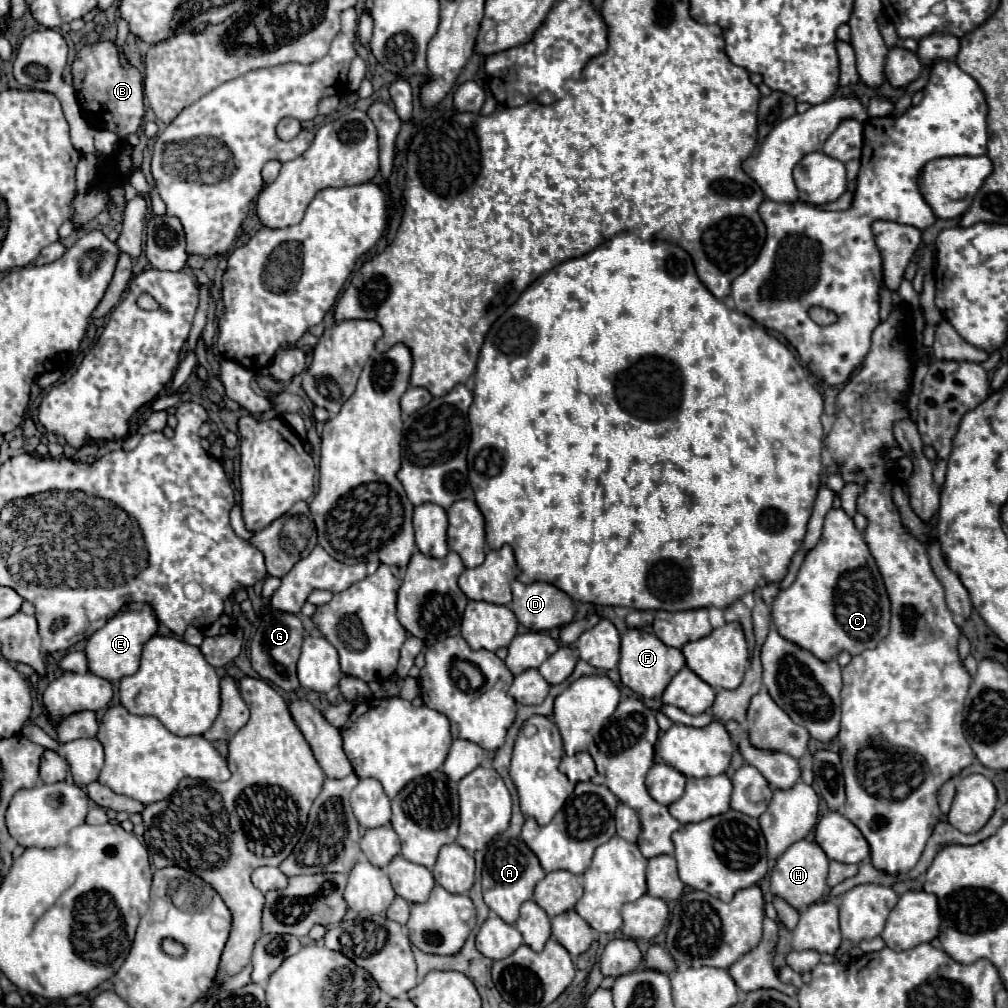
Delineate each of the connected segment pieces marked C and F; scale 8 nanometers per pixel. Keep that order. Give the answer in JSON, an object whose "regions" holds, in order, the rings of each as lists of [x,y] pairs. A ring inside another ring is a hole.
{"regions":[[[[831,508],[825,516],[821,540],[813,550],[807,552],[795,582],[775,596],[771,618],[783,638],[795,642],[797,646],[813,652],[819,660],[827,662],[833,660],[841,650],[847,650],[855,656],[867,648],[875,648],[877,642],[889,632],[889,608],[889,596],[885,592],[877,564],[863,540],[863,534],[855,528],[853,520],[841,508]]],[[[629,628],[621,636],[621,660],[619,660],[621,682],[643,698],[659,698],[665,686],[671,682],[673,674],[677,674],[683,666],[685,666],[685,656],[681,654],[681,650],[665,646],[655,634],[647,630]]]]}

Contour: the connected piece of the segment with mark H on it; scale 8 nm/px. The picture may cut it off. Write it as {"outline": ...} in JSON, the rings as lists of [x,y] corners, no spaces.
{"outline":[[[809,840],[795,842],[777,860],[777,864],[775,864],[773,872],[771,872],[771,892],[775,896],[785,898],[797,910],[803,908],[803,906],[815,904],[827,892],[827,882],[825,882],[827,880],[827,866],[829,866],[829,858],[821,850],[821,846],[817,846],[817,842],[813,842],[813,840],[811,842]]]}

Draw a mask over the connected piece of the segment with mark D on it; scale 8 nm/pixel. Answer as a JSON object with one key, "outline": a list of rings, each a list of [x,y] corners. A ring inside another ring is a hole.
{"outline":[[[515,580],[511,584],[513,600],[509,610],[527,630],[551,630],[565,626],[573,620],[573,600],[557,586],[547,582],[523,584]]]}

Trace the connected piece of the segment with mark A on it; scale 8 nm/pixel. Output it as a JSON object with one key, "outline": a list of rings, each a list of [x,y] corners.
{"outline":[[[499,836],[487,846],[483,868],[483,898],[485,904],[505,922],[513,924],[519,918],[521,904],[533,898],[533,888],[541,878],[545,878],[545,872],[539,860],[521,838]]]}

